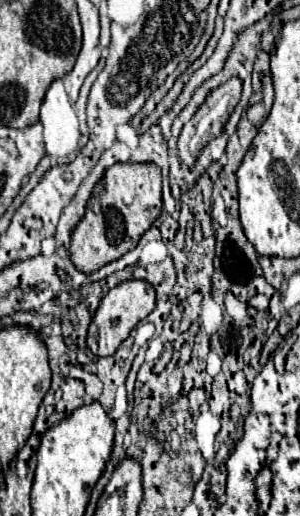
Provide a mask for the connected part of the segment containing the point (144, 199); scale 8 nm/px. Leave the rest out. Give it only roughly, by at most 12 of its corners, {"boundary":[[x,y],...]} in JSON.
{"boundary":[[115,163],[71,235],[93,273],[129,253],[161,213],[161,171]]}

